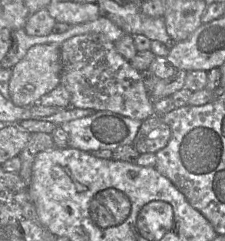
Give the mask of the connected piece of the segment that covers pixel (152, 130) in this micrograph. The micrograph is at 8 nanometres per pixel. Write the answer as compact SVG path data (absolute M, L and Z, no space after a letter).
M154 114L142 121L132 145L140 154L156 153L168 144L170 137L170 127L163 121L162 115Z

